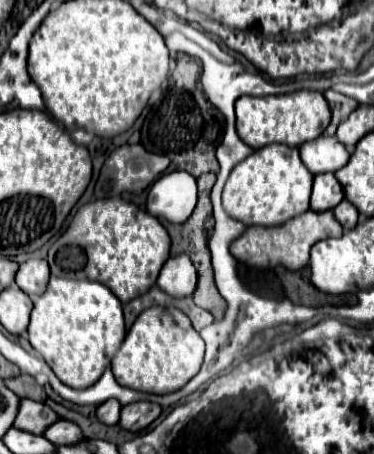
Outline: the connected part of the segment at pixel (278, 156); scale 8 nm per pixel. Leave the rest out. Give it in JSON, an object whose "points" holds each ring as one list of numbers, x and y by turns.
{"points":[[266,145,234,167,222,193,222,205,230,217,242,221,248,227,282,225,290,217,296,217,298,213,306,213,306,209,310,209,312,179,314,177,300,161,296,147]]}

